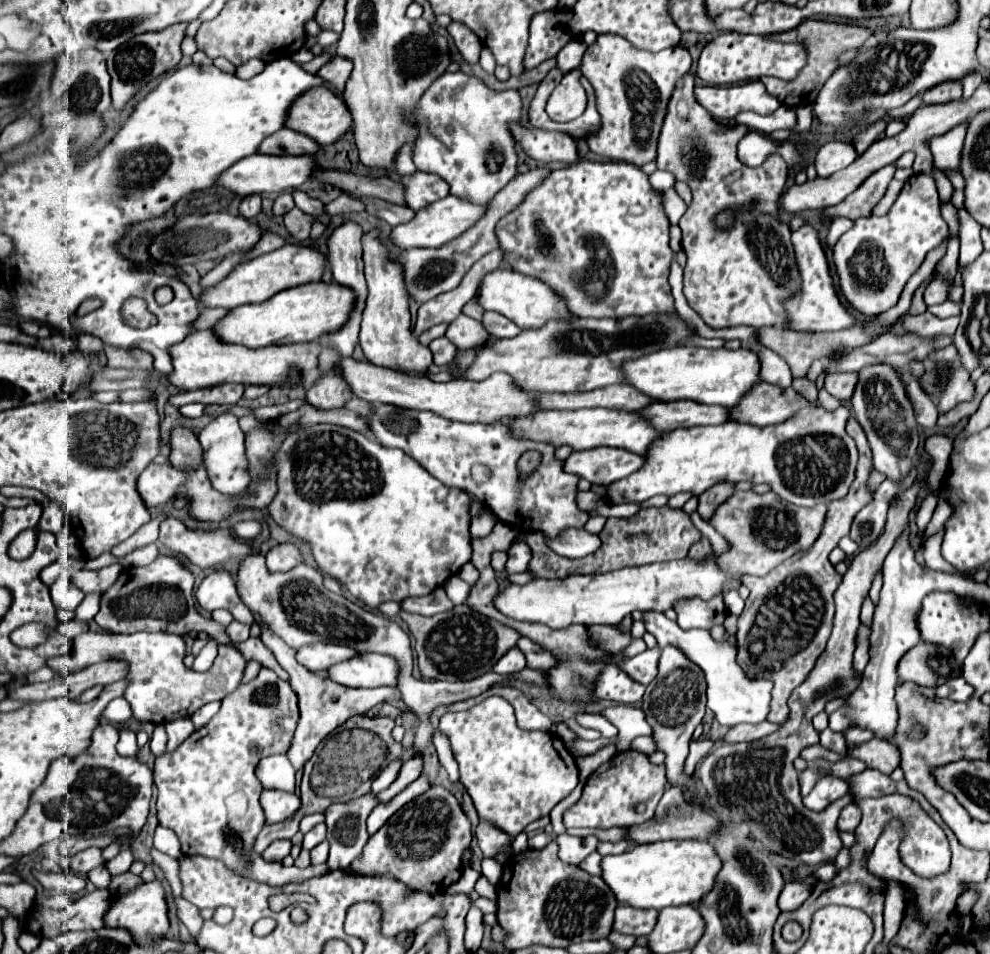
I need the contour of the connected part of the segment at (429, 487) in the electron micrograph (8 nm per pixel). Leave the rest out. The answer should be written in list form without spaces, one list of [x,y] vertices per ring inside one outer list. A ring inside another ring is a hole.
[[[313,424],[285,436],[275,452],[275,470],[277,494],[267,506],[273,522],[309,544],[319,572],[339,580],[369,608],[387,600],[401,602],[409,596],[425,596],[471,560],[469,494],[443,486],[401,450],[383,448],[351,428]]]

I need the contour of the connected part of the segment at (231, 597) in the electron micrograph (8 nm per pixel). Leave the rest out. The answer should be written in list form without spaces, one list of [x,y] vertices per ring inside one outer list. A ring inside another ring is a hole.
[[[229,572],[209,574],[195,590],[195,598],[197,598],[197,604],[205,612],[225,608],[235,616],[235,620],[243,620],[243,624],[255,622],[255,618],[247,610],[247,606],[243,606],[243,602],[239,602],[239,596],[235,594],[235,578]]]

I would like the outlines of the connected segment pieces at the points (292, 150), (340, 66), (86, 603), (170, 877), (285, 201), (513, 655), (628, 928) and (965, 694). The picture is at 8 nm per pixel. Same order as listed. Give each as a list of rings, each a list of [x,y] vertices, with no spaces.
[[[281,128],[275,134],[267,136],[263,144],[259,146],[259,154],[287,154],[287,156],[313,156],[319,150],[319,146],[307,138],[305,134],[299,134],[289,128]]]
[[[335,56],[335,58],[333,58],[329,64],[325,64],[317,74],[319,74],[325,82],[333,84],[339,92],[343,92],[347,80],[349,80],[349,76],[351,76],[351,70],[353,70],[353,66],[351,66],[351,62],[347,62],[347,58]]]
[[[87,594],[85,600],[79,604],[79,608],[75,610],[75,618],[83,622],[91,622],[93,616],[99,612],[99,596],[101,594]]]
[[[151,848],[151,858],[153,858],[153,866],[161,868],[165,880],[171,886],[171,892],[175,896],[181,896],[181,886],[179,886],[179,878],[177,878],[177,860],[165,856],[163,852],[159,852],[157,848]]]
[[[283,192],[281,196],[277,196],[277,200],[275,200],[275,204],[273,204],[273,214],[275,214],[275,216],[283,216],[283,214],[287,214],[293,206],[295,206],[295,204],[293,204],[291,192]]]
[[[511,648],[495,666],[493,666],[493,672],[497,674],[513,674],[513,672],[519,672],[525,668],[525,654],[519,650],[519,648]]]
[[[629,906],[615,908],[615,922],[613,930],[629,936],[647,936],[655,926],[657,910],[631,910]]]
[[[959,676],[959,678],[953,678],[951,682],[945,682],[945,684],[937,686],[935,694],[939,698],[951,698],[951,700],[959,700],[961,702],[961,700],[965,700],[965,698],[969,698],[973,694],[973,688],[965,682],[963,676]]]

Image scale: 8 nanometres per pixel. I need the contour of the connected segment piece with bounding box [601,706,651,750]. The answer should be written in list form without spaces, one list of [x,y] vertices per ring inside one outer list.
[[[611,706],[603,708],[601,714],[619,730],[619,750],[629,750],[631,740],[637,736],[651,736],[651,728],[645,722],[645,714],[635,706]]]

